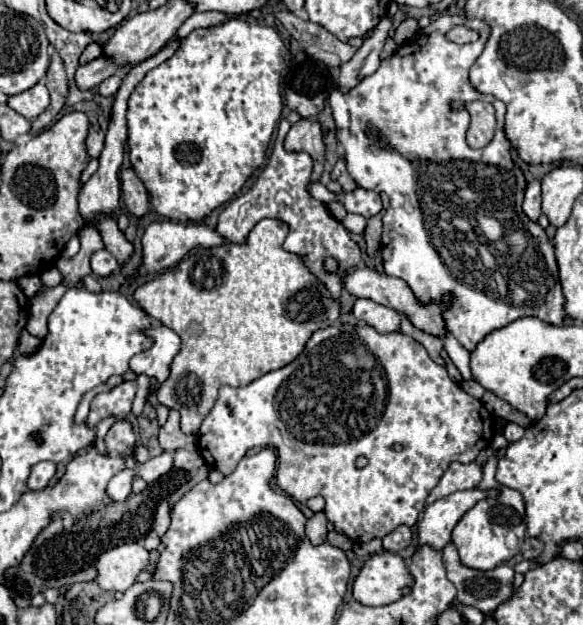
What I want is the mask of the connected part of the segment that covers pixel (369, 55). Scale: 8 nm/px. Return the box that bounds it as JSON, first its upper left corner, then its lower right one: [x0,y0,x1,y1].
[339,17,391,87]

